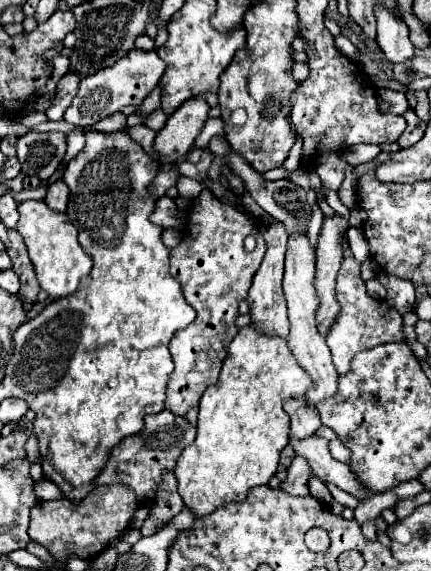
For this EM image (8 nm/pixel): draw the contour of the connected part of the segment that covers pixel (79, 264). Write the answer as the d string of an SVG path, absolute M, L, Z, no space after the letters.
M43 200L19 202L17 210L19 210L17 232L23 236L29 248L29 258L35 266L41 290L45 290L53 300L73 294L79 288L81 278L89 276L93 266L91 256L77 242L77 228L71 224L65 212L49 210L49 206Z

